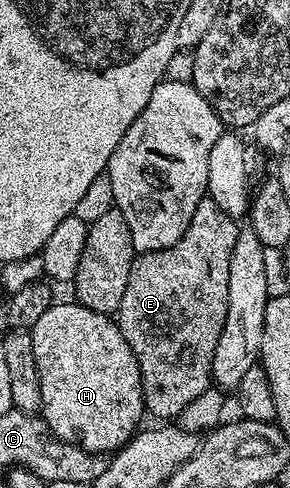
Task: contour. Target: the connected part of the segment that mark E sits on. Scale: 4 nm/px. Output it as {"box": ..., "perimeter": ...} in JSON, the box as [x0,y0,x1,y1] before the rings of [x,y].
{"box":[116,199,239,419],"perimeter":[[[204,199],[196,207],[184,235],[180,235],[172,247],[135,256],[128,271],[124,299],[120,299],[116,310],[116,320],[118,330],[136,355],[142,404],[149,416],[151,413],[162,417],[158,419],[178,419],[181,412],[212,385],[212,355],[224,327],[224,315],[228,313],[228,263],[232,259],[232,247],[236,247],[239,228],[235,218],[224,215],[214,201]]]}

